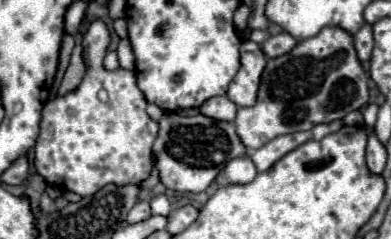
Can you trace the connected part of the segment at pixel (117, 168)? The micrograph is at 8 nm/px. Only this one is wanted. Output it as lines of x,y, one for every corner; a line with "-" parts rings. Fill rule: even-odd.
96,20
84,34
86,76
80,86
64,96
48,100
42,110
40,136
34,146
34,168
48,182
58,184
80,196
92,196
106,184
140,184
150,176
152,142
158,122
146,114
146,98
136,86
132,70
106,70
104,56
110,32
-
106,88
108,102
98,100
98,90

